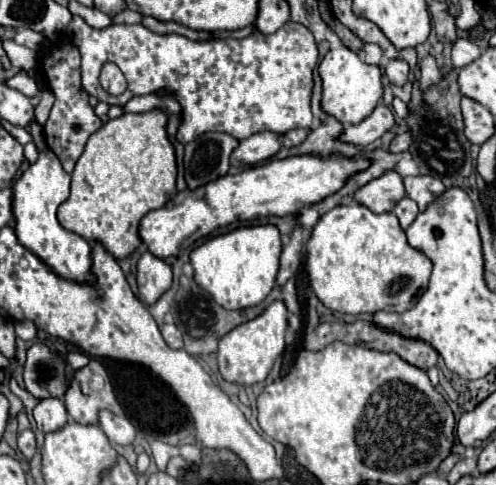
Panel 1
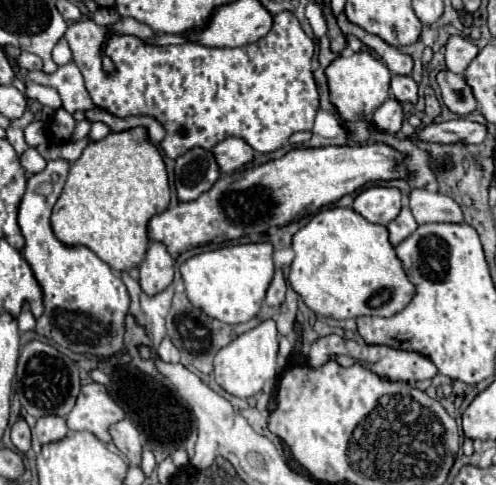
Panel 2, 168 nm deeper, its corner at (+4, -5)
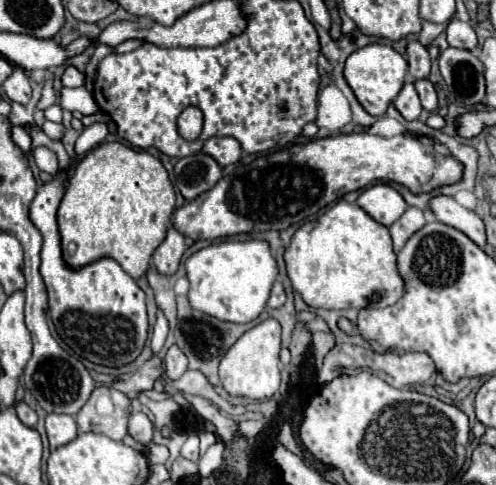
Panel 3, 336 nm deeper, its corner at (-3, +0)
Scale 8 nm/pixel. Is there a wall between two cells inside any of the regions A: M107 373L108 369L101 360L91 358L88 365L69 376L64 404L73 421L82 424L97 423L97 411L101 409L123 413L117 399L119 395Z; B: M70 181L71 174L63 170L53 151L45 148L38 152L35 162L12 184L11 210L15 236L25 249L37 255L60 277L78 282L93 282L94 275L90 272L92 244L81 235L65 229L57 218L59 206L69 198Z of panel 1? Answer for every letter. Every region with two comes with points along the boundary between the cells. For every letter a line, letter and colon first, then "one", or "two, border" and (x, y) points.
A: one
B: one

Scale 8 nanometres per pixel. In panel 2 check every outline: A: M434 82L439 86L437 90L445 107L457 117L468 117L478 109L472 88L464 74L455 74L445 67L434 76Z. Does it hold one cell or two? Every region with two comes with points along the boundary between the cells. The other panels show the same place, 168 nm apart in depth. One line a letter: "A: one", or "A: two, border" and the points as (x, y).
A: one

